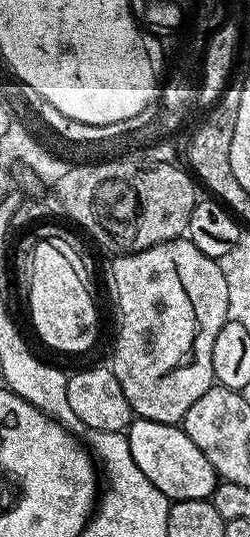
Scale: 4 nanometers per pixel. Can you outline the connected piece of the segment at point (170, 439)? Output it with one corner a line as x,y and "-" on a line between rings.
139,418
133,419
126,429
128,452
134,454
134,462
138,462
138,470
146,474
146,478
169,502
178,500
206,500
211,497
218,483
214,466
206,459
206,454
190,442
183,427
175,424
159,424

